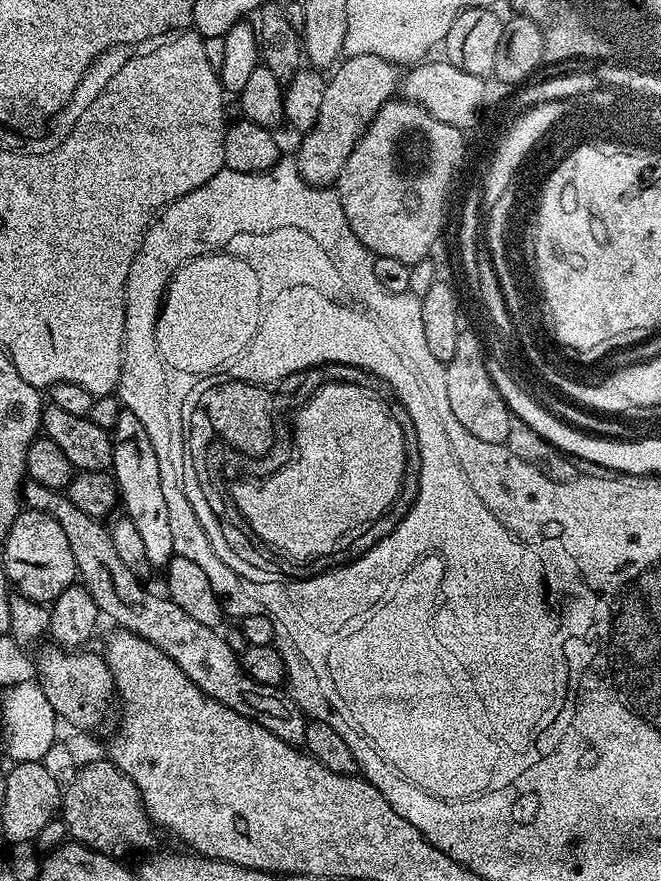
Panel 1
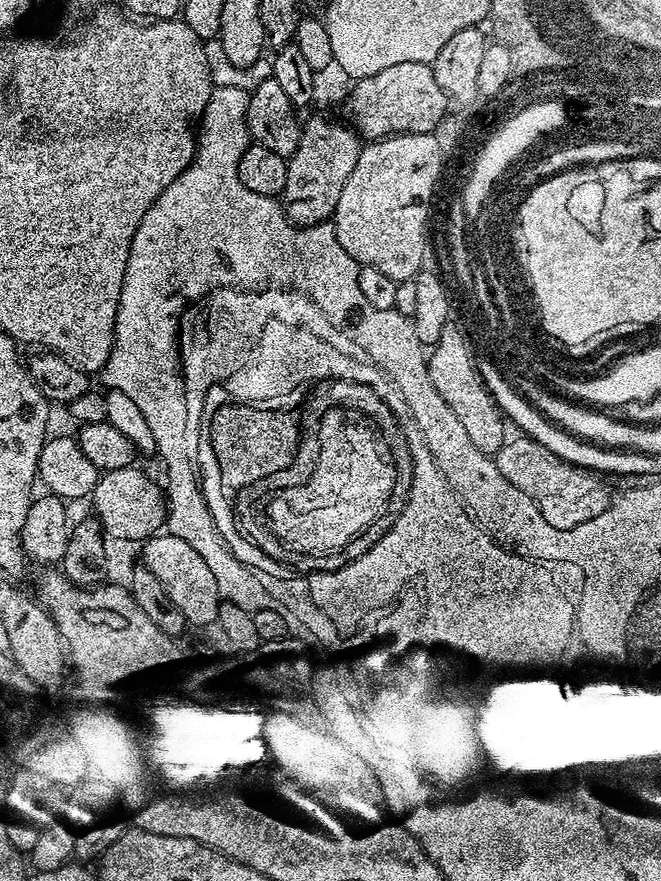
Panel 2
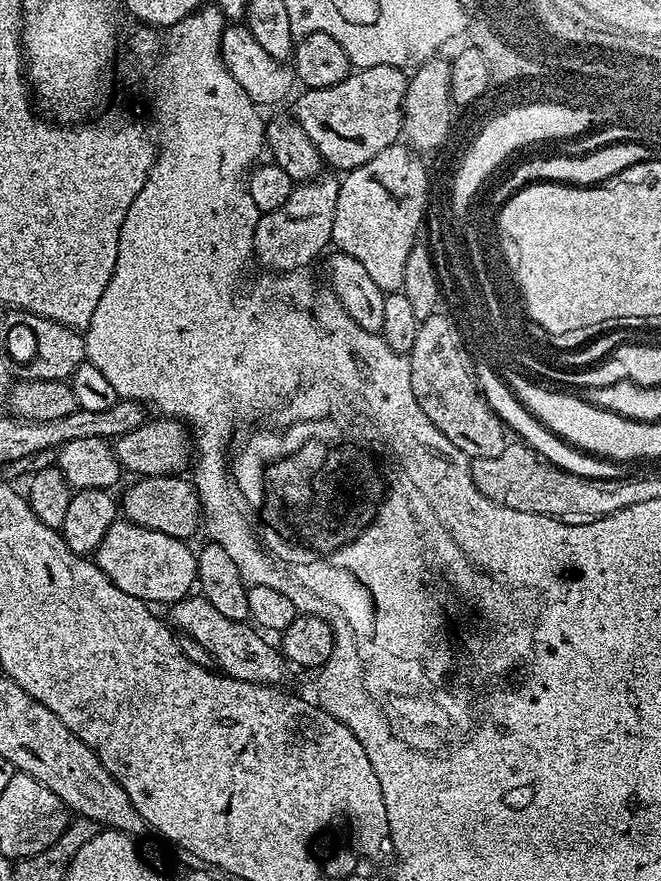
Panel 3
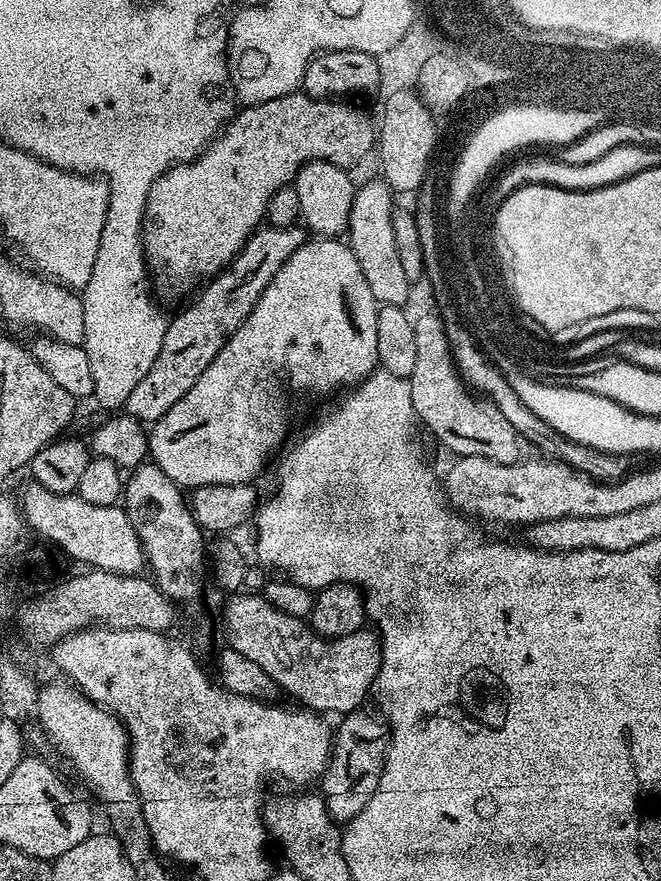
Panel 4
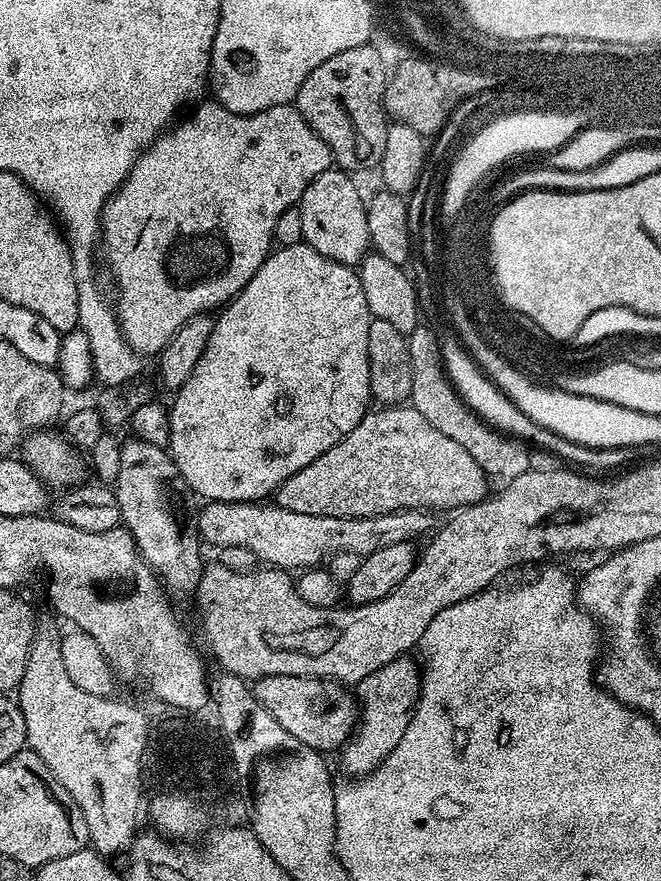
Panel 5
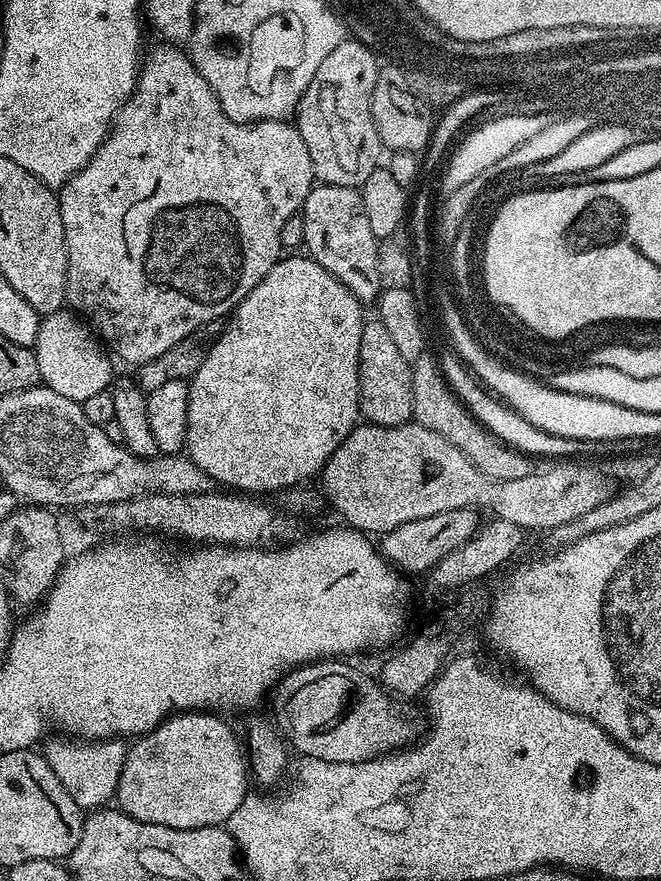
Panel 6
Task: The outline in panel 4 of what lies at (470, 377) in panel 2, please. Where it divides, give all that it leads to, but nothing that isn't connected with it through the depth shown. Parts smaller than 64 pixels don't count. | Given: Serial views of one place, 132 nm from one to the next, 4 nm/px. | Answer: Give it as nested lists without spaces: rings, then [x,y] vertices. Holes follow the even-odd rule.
[[[435,311],[424,312],[413,319],[414,347],[417,359],[408,380],[412,410],[423,423],[457,457],[477,456],[490,458],[490,462],[518,464],[522,459],[522,439],[498,406],[485,395],[479,395],[465,383],[452,358],[446,326]]]

